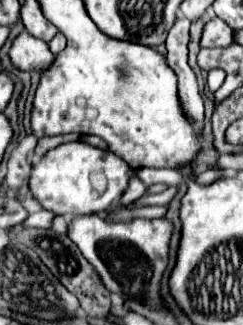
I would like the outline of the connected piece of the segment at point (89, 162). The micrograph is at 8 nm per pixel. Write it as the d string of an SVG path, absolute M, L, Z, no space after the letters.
M76 140L52 148L38 164L34 164L30 190L34 198L50 212L64 216L102 214L120 202L132 176L136 176L136 170L118 154Z

